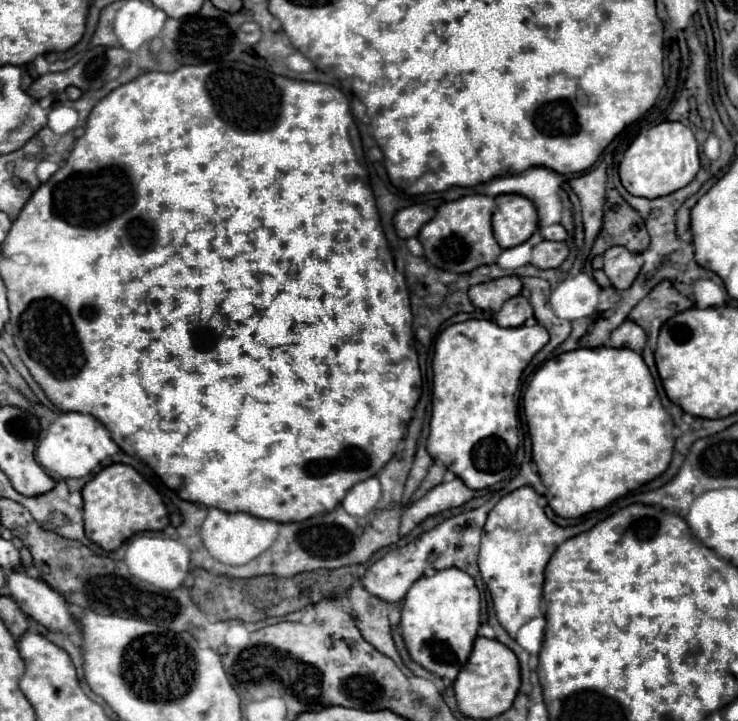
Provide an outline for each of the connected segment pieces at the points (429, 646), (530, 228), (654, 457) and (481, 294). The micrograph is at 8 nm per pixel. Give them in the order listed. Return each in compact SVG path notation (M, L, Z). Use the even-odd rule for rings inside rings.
M448 568L448 570L436 572L434 576L418 578L410 586L408 594L404 596L400 628L402 628L402 634L404 634L406 648L408 648L414 662L424 666L428 672L438 674L440 678L456 680L456 676L460 674L460 670L466 666L466 662L470 658L478 626L480 626L480 594L478 594L478 588L476 588L474 580L468 574L464 574L462 570Z
M502 194L496 198L492 230L502 248L518 246L538 230L536 208L520 194Z
M580 348L564 352L534 374L524 392L524 412L532 441L532 458L548 490L550 508L562 518L600 510L630 490L660 476L674 448L674 422L664 410L652 374L642 356L628 348Z
M506 276L506 278L496 278L484 284L476 284L468 290L468 296L472 300L472 304L480 310L490 310L490 312L498 312L502 308L502 304L520 294L522 284L520 278L516 276Z

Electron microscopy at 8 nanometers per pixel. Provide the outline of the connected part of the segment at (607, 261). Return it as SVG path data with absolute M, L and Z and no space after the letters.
M614 246L604 252L604 272L616 290L626 290L636 280L640 264L632 252L622 246Z

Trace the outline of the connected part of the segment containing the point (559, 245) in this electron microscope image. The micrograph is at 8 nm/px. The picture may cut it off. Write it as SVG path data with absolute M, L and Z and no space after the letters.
M542 240L538 246L534 246L532 252L532 264L536 268L548 270L548 268L558 268L568 256L568 246L566 242L550 242Z

